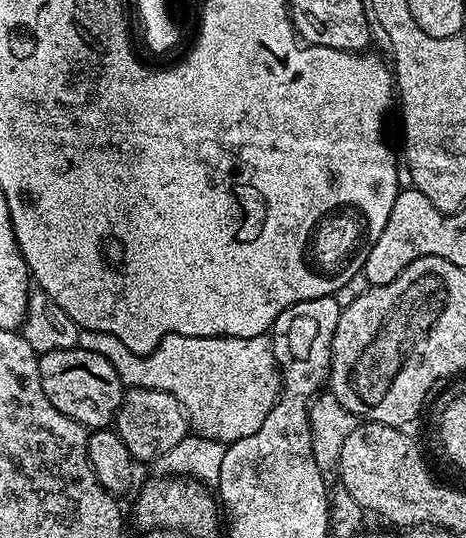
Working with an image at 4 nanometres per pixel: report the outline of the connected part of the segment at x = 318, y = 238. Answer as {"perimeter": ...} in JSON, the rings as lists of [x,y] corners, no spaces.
{"perimeter":[[[348,199],[342,200],[334,208],[322,210],[316,215],[316,228],[308,230],[308,238],[302,242],[303,268],[320,278],[334,279],[337,287],[344,286],[358,272],[363,271],[369,251],[377,238],[378,232],[372,228],[370,216],[362,207]]]}

